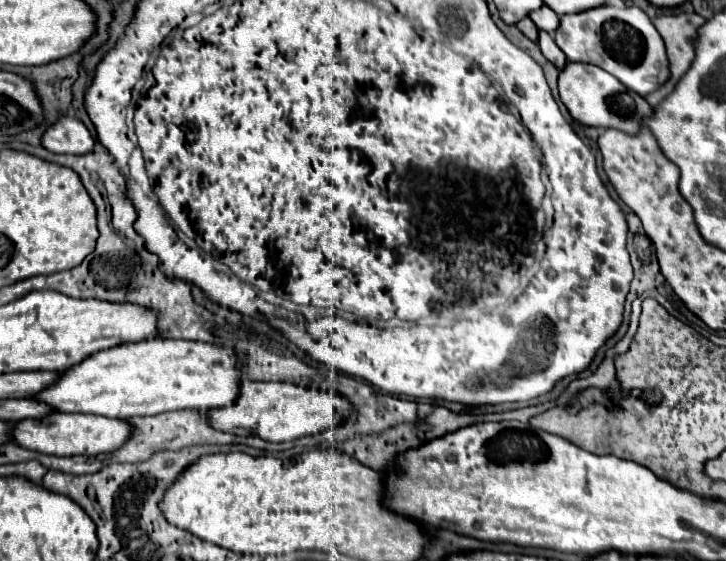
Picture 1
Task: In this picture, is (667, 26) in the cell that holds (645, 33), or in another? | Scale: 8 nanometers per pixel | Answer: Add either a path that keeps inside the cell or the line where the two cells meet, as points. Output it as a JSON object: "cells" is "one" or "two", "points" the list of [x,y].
{"cells":"two","points":[[643,97],[662,87],[670,75],[665,44],[657,28],[653,25],[652,20]]}

